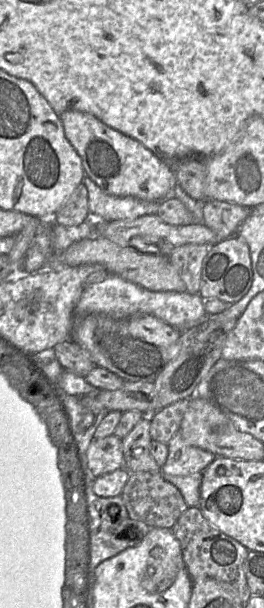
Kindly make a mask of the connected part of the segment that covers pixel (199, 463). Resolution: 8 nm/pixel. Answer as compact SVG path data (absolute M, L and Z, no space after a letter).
M178 431L168 442L168 457L162 473L173 476L191 476L202 473L216 458L213 453L187 444Z

